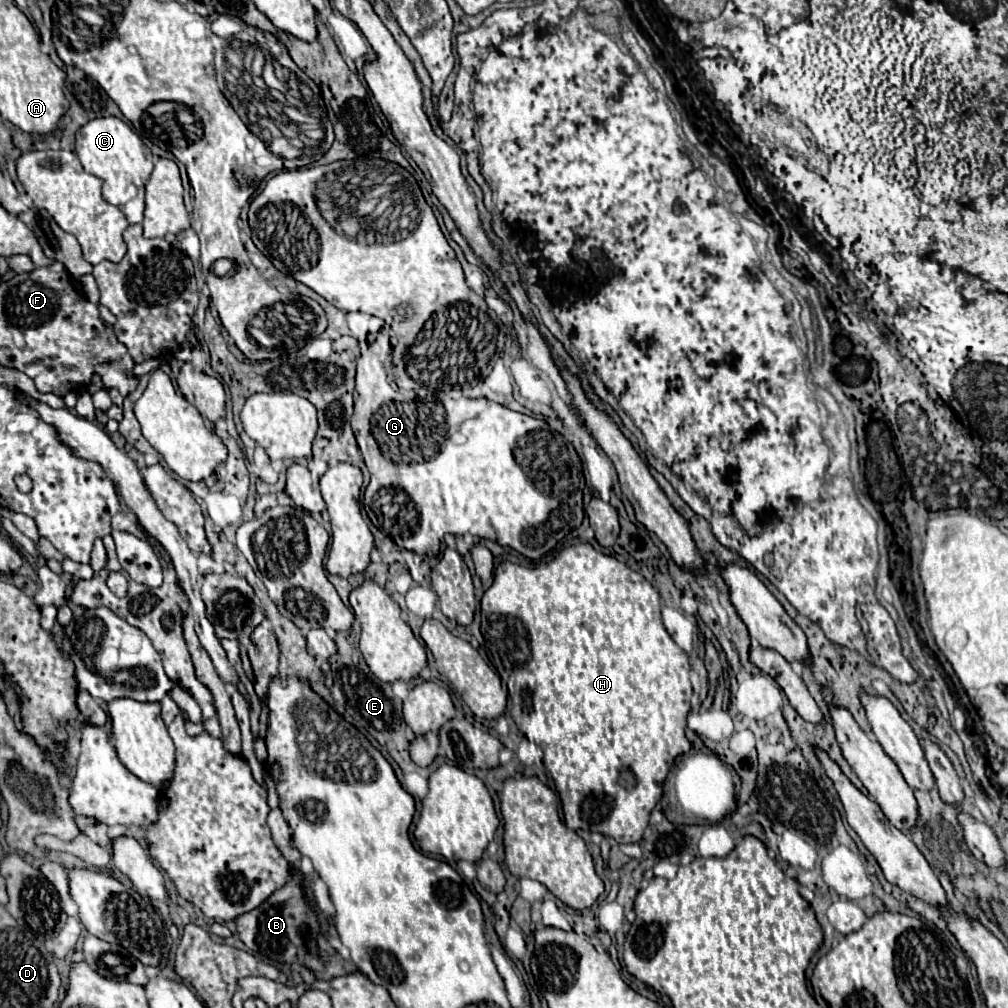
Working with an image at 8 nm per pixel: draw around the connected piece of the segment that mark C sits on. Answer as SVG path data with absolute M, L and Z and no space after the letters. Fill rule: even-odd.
M100 117L86 123L76 133L76 153L84 171L104 181L104 199L120 207L130 223L140 223L144 219L144 185L154 169L154 163L152 151L132 131L131 125L118 117Z

